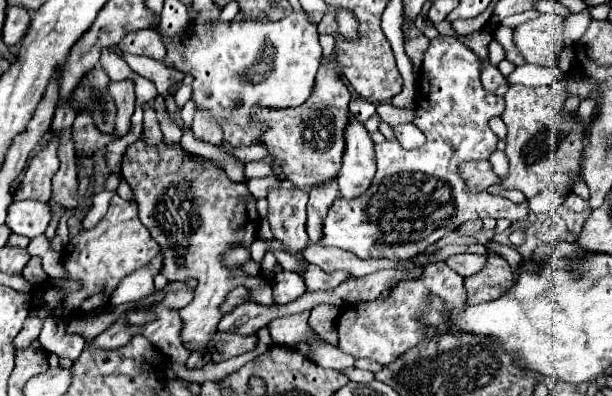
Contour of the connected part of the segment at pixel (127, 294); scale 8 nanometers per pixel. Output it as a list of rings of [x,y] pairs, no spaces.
[[[157,253],[157,257],[143,269],[137,269],[137,273],[131,273],[121,281],[117,291],[111,297],[111,305],[121,305],[129,301],[139,301],[153,291],[153,279],[163,269],[163,253]]]

